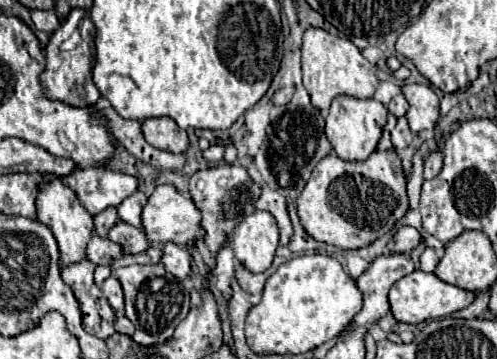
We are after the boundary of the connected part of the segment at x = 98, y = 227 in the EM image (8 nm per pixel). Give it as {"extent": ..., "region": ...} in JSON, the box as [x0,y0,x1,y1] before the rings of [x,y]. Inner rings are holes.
{"extent":[95,207,119,237],"region":[[[109,207],[105,211],[101,211],[99,215],[95,215],[95,231],[99,237],[107,237],[109,229],[113,225],[119,223],[119,217],[117,217],[117,209],[115,207]]]}

